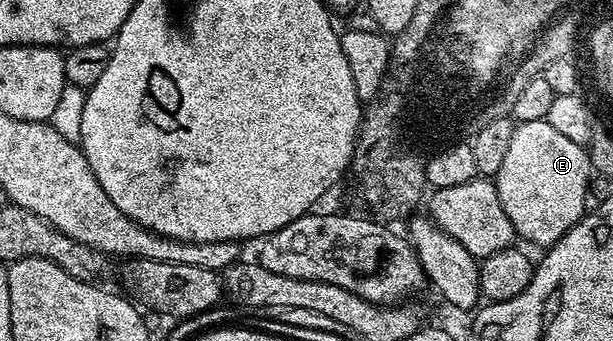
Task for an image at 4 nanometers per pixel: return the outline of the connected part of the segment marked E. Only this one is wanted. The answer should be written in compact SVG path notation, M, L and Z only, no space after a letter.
M531 120L519 122L513 127L511 144L507 147L507 156L503 159L503 168L495 175L495 185L499 192L499 204L511 220L514 235L518 239L526 238L540 248L554 246L563 235L587 213L585 197L589 194L589 174L591 167L586 147L567 140L560 132L555 132L549 122Z

